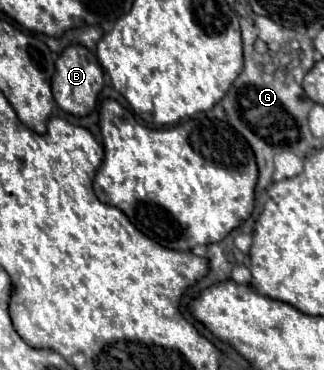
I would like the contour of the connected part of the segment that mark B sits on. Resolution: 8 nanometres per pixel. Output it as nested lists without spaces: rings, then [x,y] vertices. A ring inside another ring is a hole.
[[[68,46],[56,62],[56,74],[52,78],[52,92],[56,104],[72,116],[88,116],[98,102],[104,88],[104,70],[100,68],[96,56],[84,46]]]

